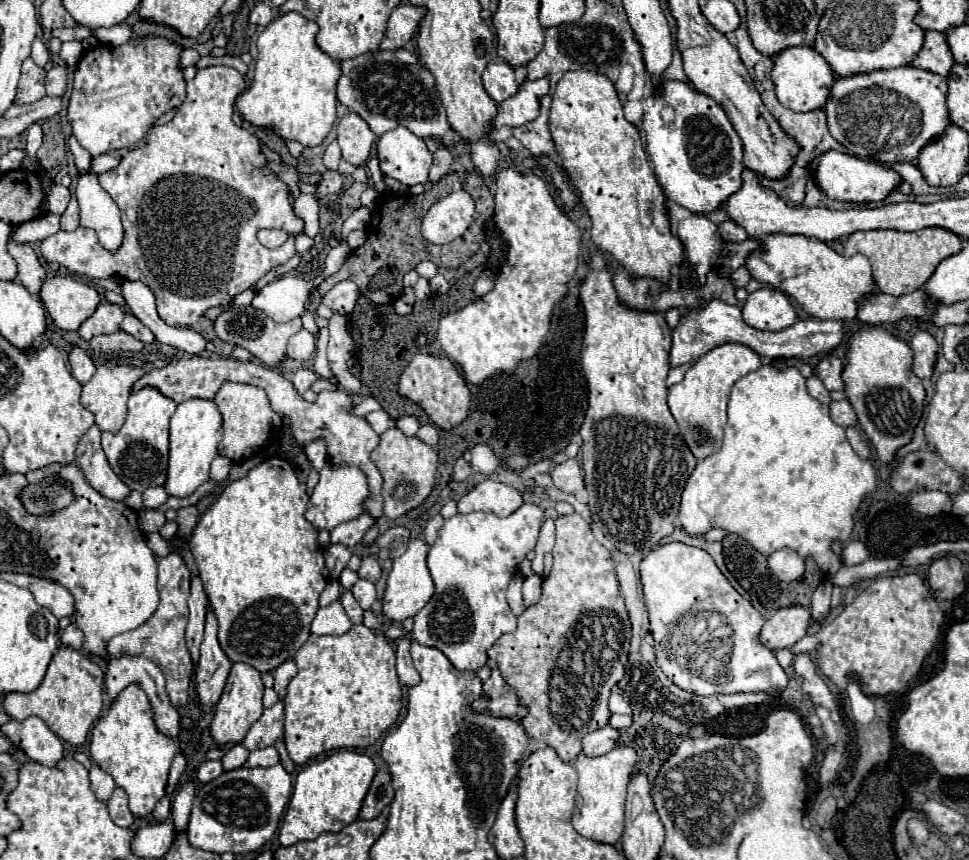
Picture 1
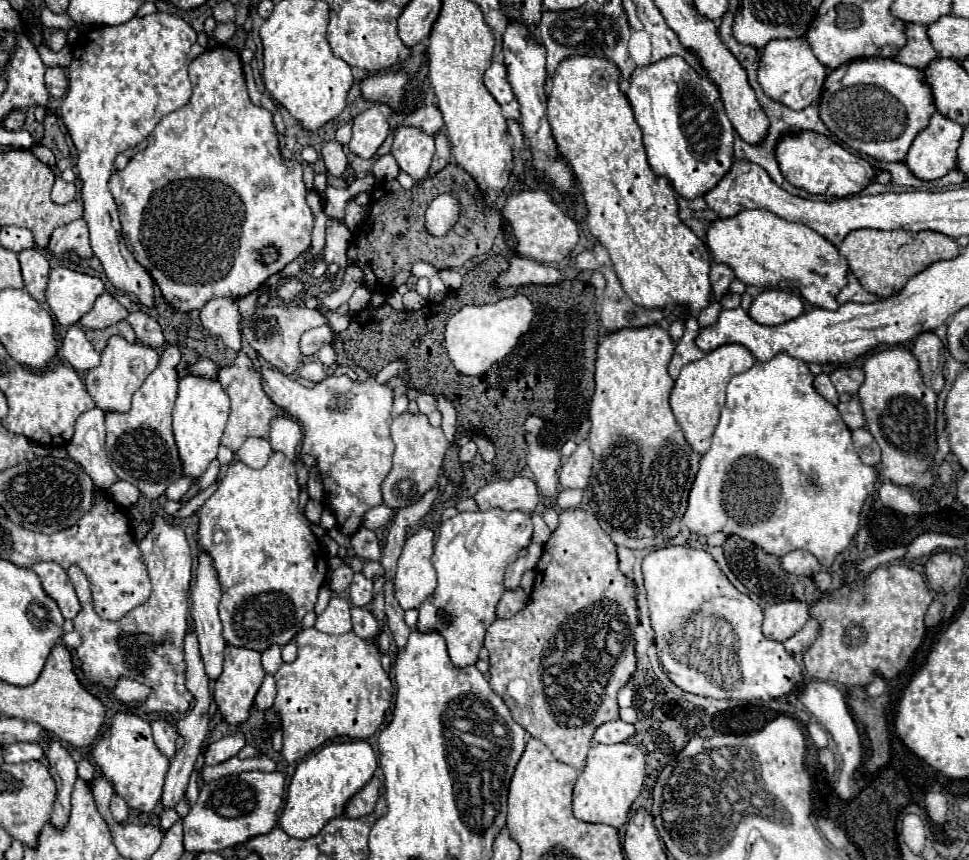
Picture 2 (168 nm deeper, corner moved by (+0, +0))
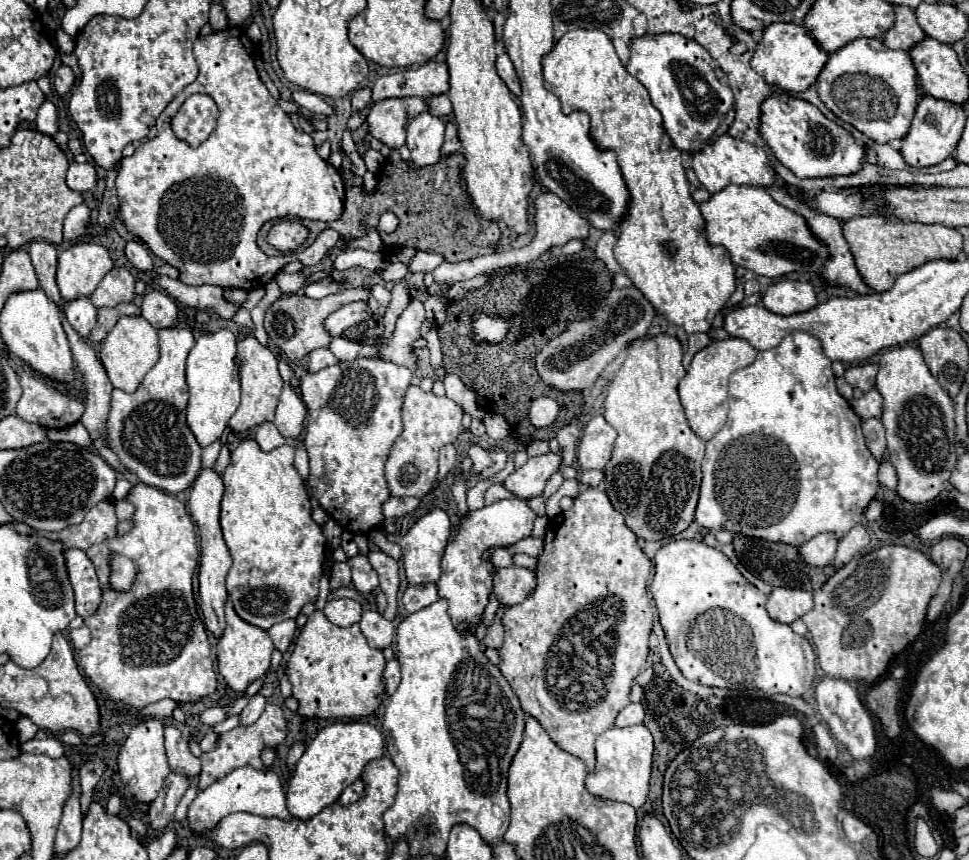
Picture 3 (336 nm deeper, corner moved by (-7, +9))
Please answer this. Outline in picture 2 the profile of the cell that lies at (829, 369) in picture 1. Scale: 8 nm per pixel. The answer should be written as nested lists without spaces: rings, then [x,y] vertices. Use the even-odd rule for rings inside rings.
[[[838,367],[836,371],[830,373],[830,379],[832,379],[838,393],[856,395],[858,387],[864,381],[864,373],[858,367]]]

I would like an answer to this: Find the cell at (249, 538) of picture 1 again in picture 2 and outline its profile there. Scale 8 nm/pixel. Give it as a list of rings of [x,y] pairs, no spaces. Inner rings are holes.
[[[272,453],[270,461],[262,469],[250,469],[242,461],[230,463],[228,469],[226,469],[224,479],[218,485],[218,489],[198,509],[198,549],[204,551],[204,553],[208,553],[212,557],[212,565],[214,565],[214,569],[218,573],[218,579],[220,579],[220,587],[222,587],[220,621],[224,625],[226,645],[232,645],[232,647],[248,647],[248,649],[254,649],[254,651],[260,651],[260,653],[264,653],[272,645],[284,647],[288,641],[292,641],[302,631],[302,619],[304,619],[304,615],[308,611],[312,611],[314,605],[316,605],[316,597],[318,597],[320,585],[328,577],[328,561],[326,561],[328,557],[326,557],[322,545],[318,543],[318,539],[314,537],[312,527],[310,527],[310,521],[306,519],[304,513],[300,513],[300,507],[298,507],[298,491],[300,491],[300,485],[298,485],[298,479],[296,479],[296,465],[284,453]]]

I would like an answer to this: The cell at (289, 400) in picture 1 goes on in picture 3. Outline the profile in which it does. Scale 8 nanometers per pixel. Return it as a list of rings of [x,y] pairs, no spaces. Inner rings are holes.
[[[359,358],[353,362],[339,362],[315,374],[307,372],[301,378],[301,398],[307,406],[305,420],[305,448],[309,452],[311,476],[309,486],[319,500],[321,508],[341,524],[343,530],[353,534],[367,534],[383,524],[383,502],[389,498],[389,488],[383,476],[389,450],[401,434],[401,406],[409,388],[413,372],[393,362],[377,358]]]

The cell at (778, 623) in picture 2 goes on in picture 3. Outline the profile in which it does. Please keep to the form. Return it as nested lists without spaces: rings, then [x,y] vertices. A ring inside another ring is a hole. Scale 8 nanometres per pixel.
[[[773,588],[767,600],[767,612],[773,620],[791,624],[813,608],[813,594],[797,588]]]

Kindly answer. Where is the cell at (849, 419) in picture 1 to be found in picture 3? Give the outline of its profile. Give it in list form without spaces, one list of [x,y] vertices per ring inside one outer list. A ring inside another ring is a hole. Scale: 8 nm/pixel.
[[[873,388],[873,390],[865,392],[863,398],[853,400],[851,406],[853,406],[855,414],[857,414],[861,420],[881,418],[881,412],[883,412],[883,396]]]

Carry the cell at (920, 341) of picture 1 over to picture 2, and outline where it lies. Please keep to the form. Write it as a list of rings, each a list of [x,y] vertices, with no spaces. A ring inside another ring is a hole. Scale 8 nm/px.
[[[922,333],[916,337],[912,353],[920,363],[920,373],[932,373],[938,367],[942,347],[942,341],[934,333]]]

